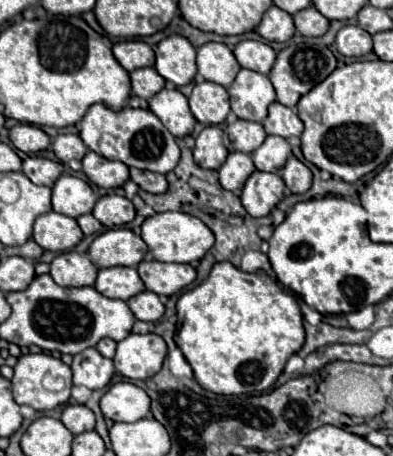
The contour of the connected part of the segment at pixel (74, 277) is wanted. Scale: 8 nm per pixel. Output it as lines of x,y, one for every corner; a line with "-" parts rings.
65,251
51,261
53,281
61,287
85,287
97,279
97,267
75,251

